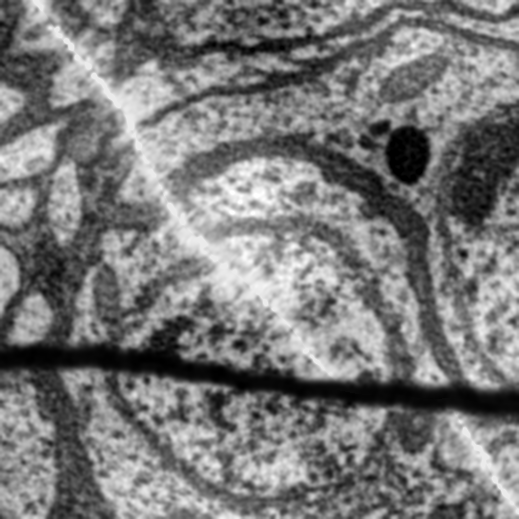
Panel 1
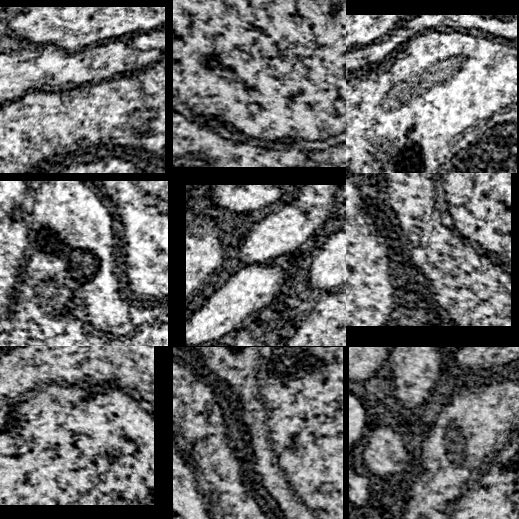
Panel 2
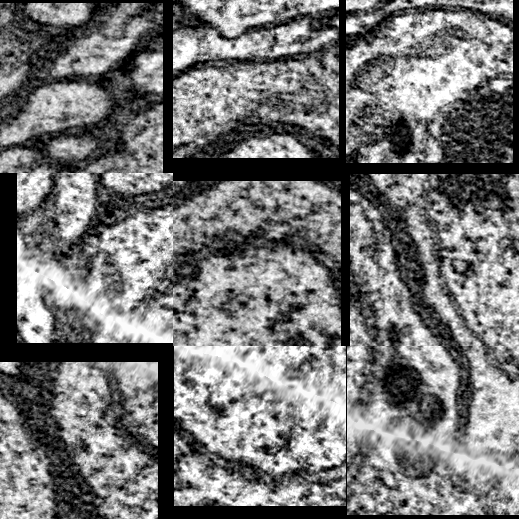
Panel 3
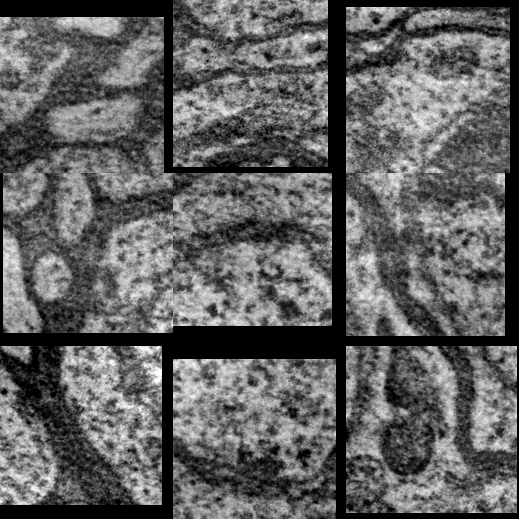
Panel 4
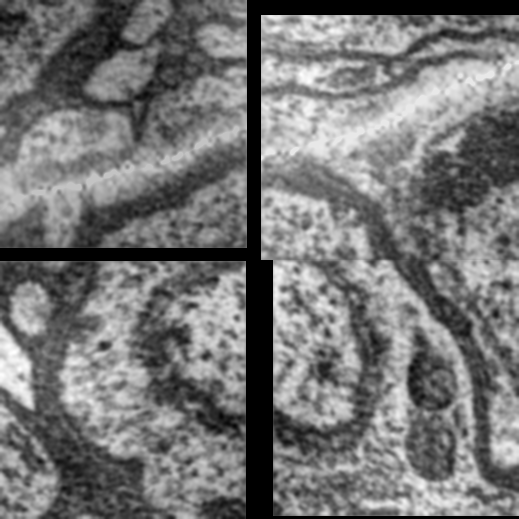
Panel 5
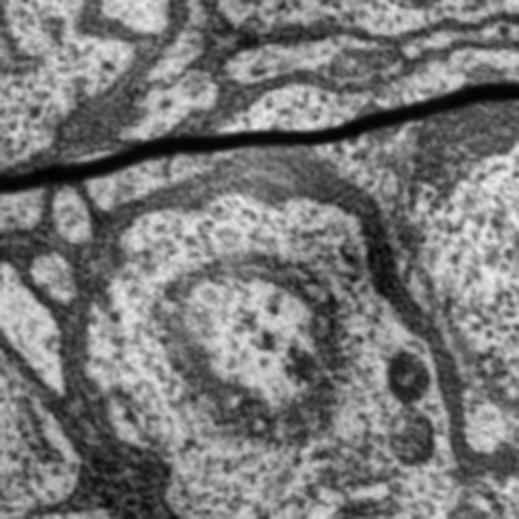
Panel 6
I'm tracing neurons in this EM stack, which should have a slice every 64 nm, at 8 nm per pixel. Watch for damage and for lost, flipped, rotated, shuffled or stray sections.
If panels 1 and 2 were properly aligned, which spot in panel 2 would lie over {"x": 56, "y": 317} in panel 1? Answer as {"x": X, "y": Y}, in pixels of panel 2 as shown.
{"x": 400, "y": 448}

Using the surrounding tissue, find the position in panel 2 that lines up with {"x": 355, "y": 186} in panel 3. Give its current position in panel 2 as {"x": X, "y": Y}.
{"x": 184, "y": 370}

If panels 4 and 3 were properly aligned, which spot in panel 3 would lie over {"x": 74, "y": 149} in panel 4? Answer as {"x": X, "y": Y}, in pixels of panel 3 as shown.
{"x": 64, "y": 131}

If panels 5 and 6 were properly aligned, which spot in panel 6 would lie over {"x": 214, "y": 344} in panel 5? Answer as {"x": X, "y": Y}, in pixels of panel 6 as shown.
{"x": 213, "y": 347}

